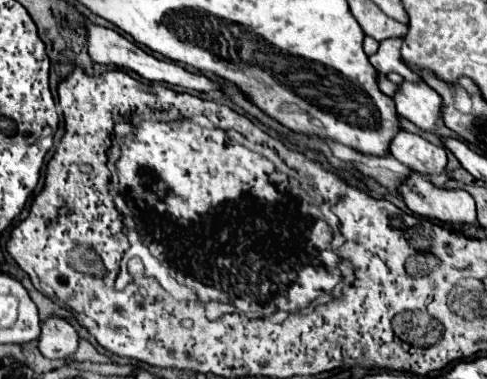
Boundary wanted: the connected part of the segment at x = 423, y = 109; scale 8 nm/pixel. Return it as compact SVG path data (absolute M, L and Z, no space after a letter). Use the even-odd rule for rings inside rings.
M405 81L393 99L397 103L397 113L401 117L409 119L423 131L435 133L443 109L443 101L437 91L433 91L425 83Z

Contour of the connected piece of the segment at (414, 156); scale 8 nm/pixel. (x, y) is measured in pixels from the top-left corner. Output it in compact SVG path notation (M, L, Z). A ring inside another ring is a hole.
M401 131L391 141L391 155L399 159L403 165L423 175L443 173L447 167L447 153L441 147L429 143L421 135L407 131Z

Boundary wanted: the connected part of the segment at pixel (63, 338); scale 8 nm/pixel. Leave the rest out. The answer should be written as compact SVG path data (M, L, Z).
M51 317L43 323L39 335L39 351L47 359L69 359L79 345L77 331L61 317Z

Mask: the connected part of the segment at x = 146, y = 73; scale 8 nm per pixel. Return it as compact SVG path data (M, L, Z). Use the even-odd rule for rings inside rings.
M87 23L87 45L89 45L89 57L99 63L99 65L115 65L115 67L125 67L131 69L135 73L139 73L143 79L147 81L159 81L159 83L169 83L169 85L181 85L185 89L191 91L211 91L211 89L219 89L217 83L213 83L211 79L207 79L205 75L199 73L191 73L187 71L183 65L167 61L167 59L157 59L153 55L149 55L147 51L143 51L139 45L135 45L135 41L127 39L125 35L119 35L113 29L107 27L99 27L93 23Z

